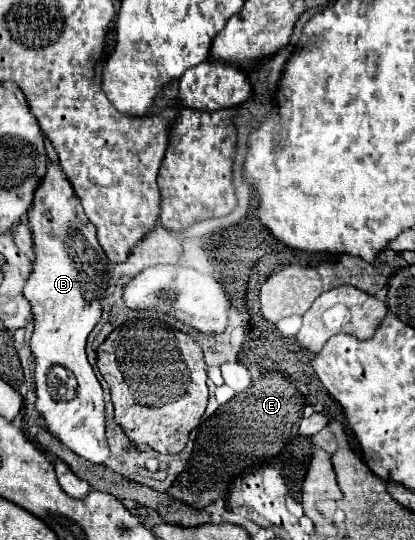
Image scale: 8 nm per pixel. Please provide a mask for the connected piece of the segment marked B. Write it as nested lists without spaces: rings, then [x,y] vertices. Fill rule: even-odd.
[[[48,162],[46,174],[38,182],[34,192],[34,202],[28,212],[28,222],[32,226],[34,240],[34,260],[32,272],[24,286],[24,298],[32,306],[34,316],[34,334],[30,338],[30,350],[36,362],[34,370],[34,386],[36,386],[36,410],[46,420],[48,432],[54,434],[64,446],[68,446],[74,454],[86,458],[88,462],[106,462],[110,456],[106,444],[106,410],[104,410],[104,390],[96,380],[96,374],[86,356],[86,338],[102,316],[100,298],[106,294],[110,286],[108,276],[108,260],[102,252],[102,246],[96,240],[94,224],[90,224],[88,216],[82,212],[82,204],[78,196],[74,196],[74,188],[60,164]]]

